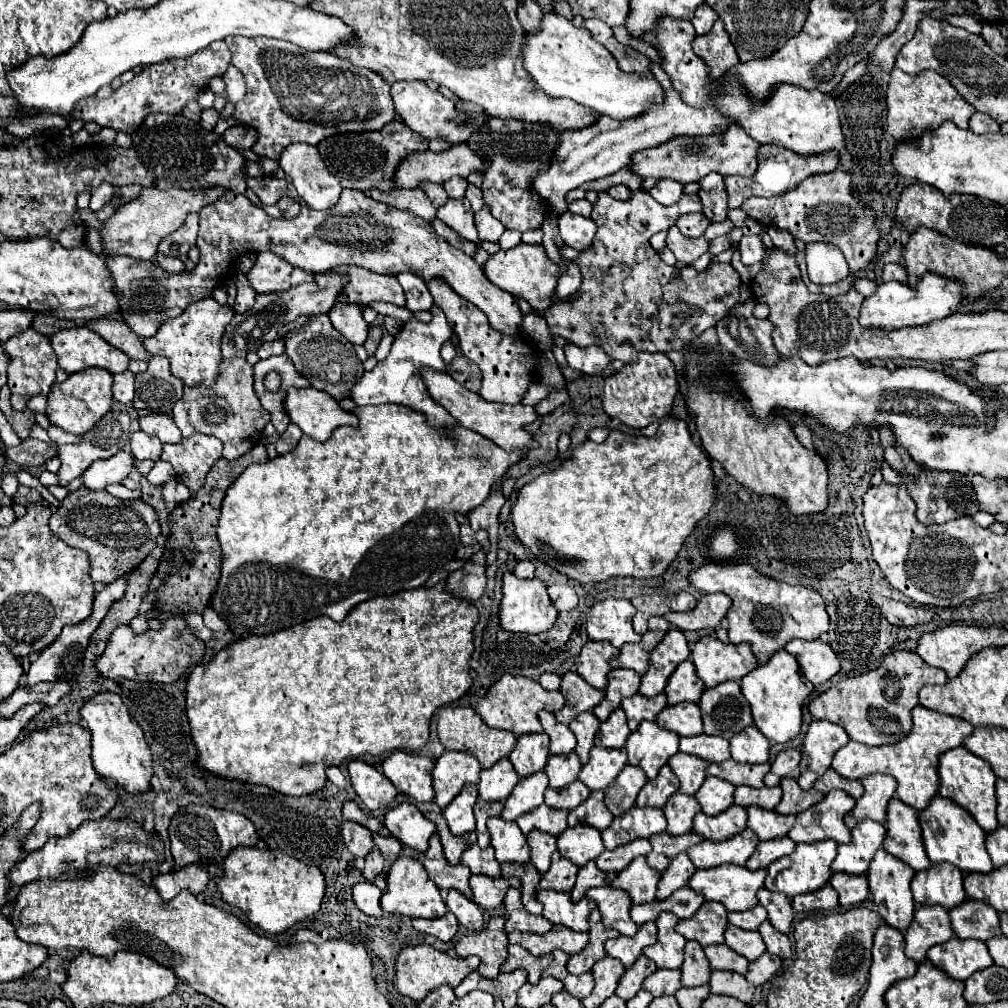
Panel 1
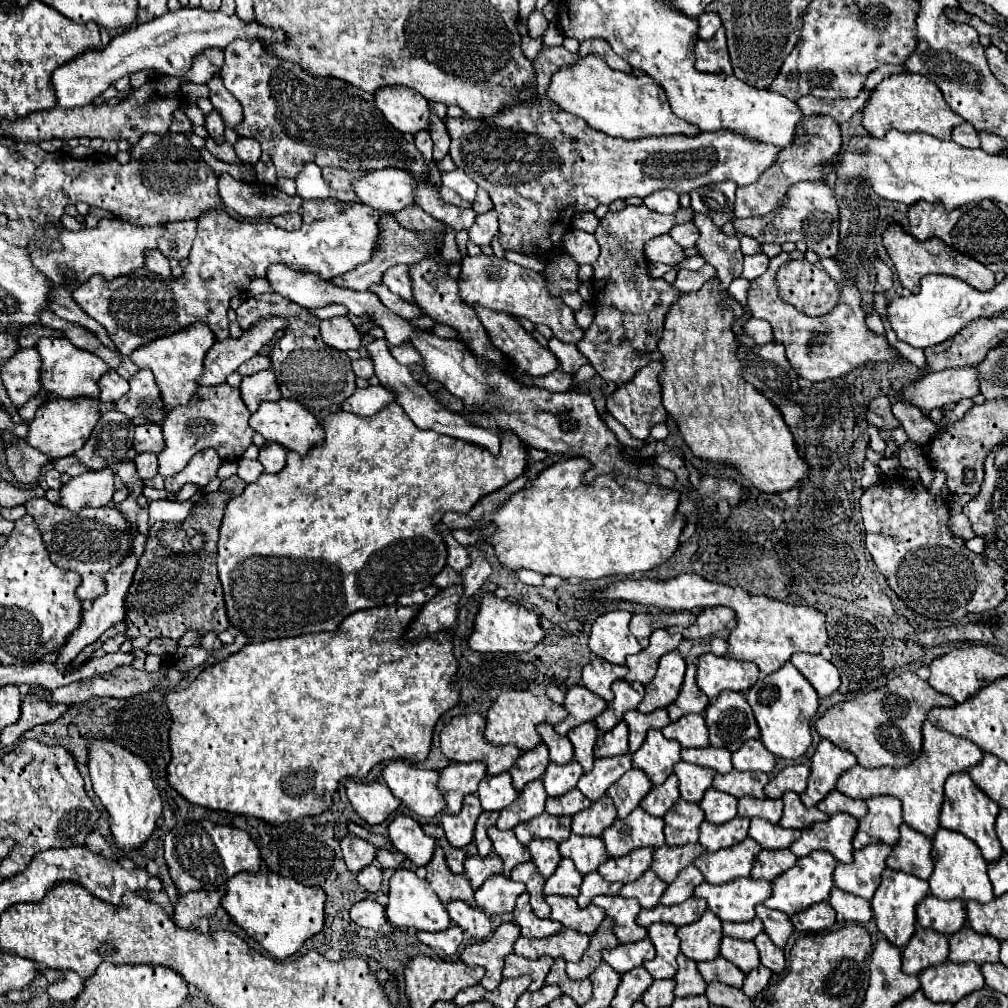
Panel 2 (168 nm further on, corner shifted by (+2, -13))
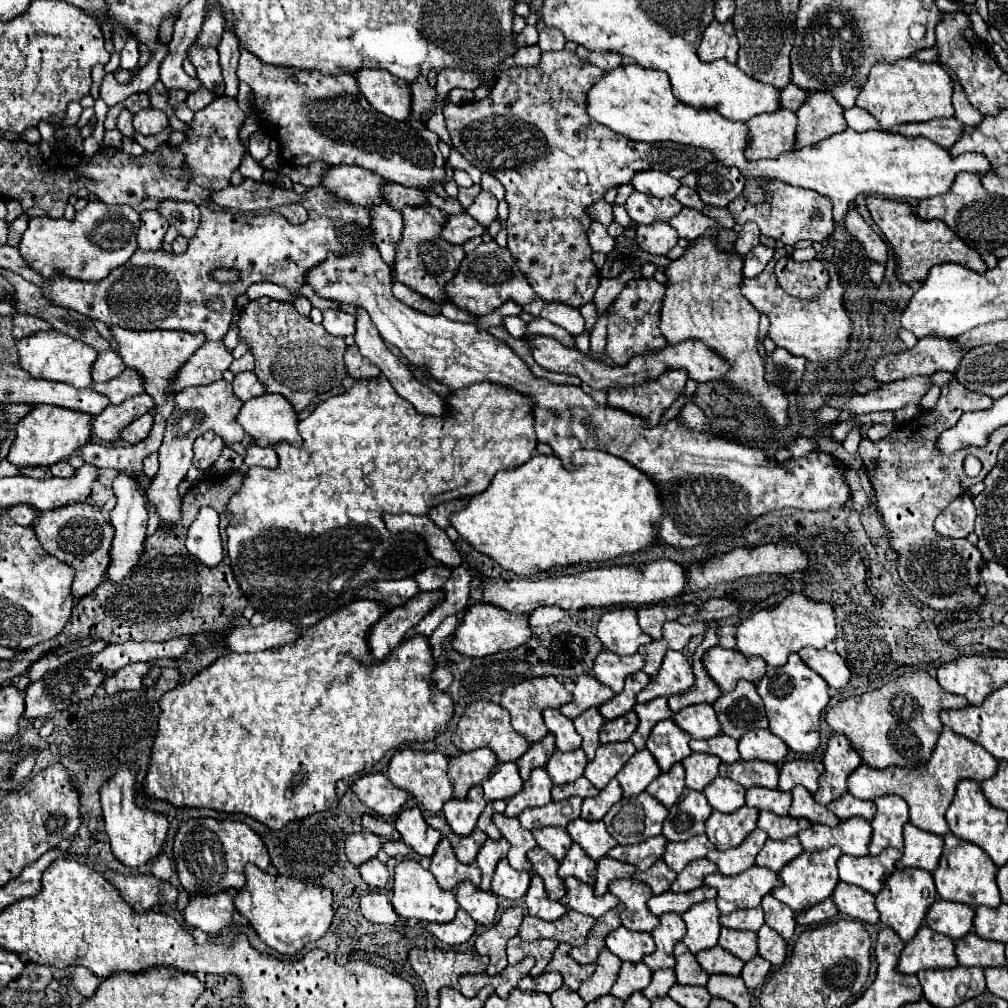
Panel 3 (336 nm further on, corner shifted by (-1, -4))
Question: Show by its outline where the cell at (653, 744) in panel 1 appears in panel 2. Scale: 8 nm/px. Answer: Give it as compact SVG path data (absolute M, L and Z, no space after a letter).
M650 730L644 744L632 754L632 766L642 770L654 786L660 786L672 774L678 760L680 744L676 740L666 740L658 730Z

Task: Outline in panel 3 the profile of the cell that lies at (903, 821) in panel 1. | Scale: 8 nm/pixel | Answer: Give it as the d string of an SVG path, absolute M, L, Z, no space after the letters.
M907 823L903 827L903 839L905 839L905 851L901 861L897 863L899 869L905 867L923 867L925 871L935 871L939 865L939 857L943 853L943 837L931 835L927 831L917 829L915 825Z

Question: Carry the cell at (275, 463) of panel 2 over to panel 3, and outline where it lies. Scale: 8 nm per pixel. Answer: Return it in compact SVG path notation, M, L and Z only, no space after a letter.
M249 445L247 453L245 453L245 465L253 467L277 467L277 453L271 447L257 447L257 445Z

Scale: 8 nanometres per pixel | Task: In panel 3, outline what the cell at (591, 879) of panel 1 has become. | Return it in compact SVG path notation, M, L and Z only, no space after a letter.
M603 857L597 861L597 881L595 881L595 893L597 895L605 895L607 887L613 879L619 877L631 877L635 873L635 865L629 863L621 863L617 859L611 857Z

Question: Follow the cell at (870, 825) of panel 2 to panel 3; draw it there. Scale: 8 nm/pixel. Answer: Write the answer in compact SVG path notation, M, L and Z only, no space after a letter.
M877 797L877 815L871 821L873 839L869 845L871 855L879 855L887 847L903 849L903 825L909 821L907 803L901 797Z

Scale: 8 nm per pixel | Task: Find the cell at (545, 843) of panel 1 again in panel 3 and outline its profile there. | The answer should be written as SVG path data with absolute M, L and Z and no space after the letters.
M541 827L533 829L533 837L541 849L551 853L557 861L561 861L567 855L567 849L571 849L571 837L565 827Z

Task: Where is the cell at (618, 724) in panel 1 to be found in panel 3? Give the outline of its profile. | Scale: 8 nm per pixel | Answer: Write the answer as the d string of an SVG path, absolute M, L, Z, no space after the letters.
M633 711L625 713L623 717L617 717L613 721L605 721L601 731L599 731L599 739L601 743L613 743L613 741L627 741L635 729L637 729L637 715Z

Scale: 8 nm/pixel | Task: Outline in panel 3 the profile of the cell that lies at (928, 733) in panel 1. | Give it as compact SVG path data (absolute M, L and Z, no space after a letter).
M943 727L937 747L925 767L919 767L919 769L901 769L901 767L871 769L869 765L863 763L863 765L859 765L859 769L855 769L849 775L847 785L849 785L849 793L863 801L873 801L875 797L891 795L891 793L903 797L909 805L909 817L911 817L909 821L915 827L935 833L935 835L945 835L945 833L949 833L947 821L945 821L945 811L953 801L957 783L963 779L981 783L981 781L993 777L995 773L997 773L997 759L991 757L991 753L983 751L981 745L975 745L967 737L953 733L949 727Z

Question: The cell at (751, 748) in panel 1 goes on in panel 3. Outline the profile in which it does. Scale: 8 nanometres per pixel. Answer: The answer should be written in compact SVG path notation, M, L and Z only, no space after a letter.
M755 729L747 731L739 739L739 753L741 759L763 759L777 763L787 755L787 745L775 737L769 729Z

